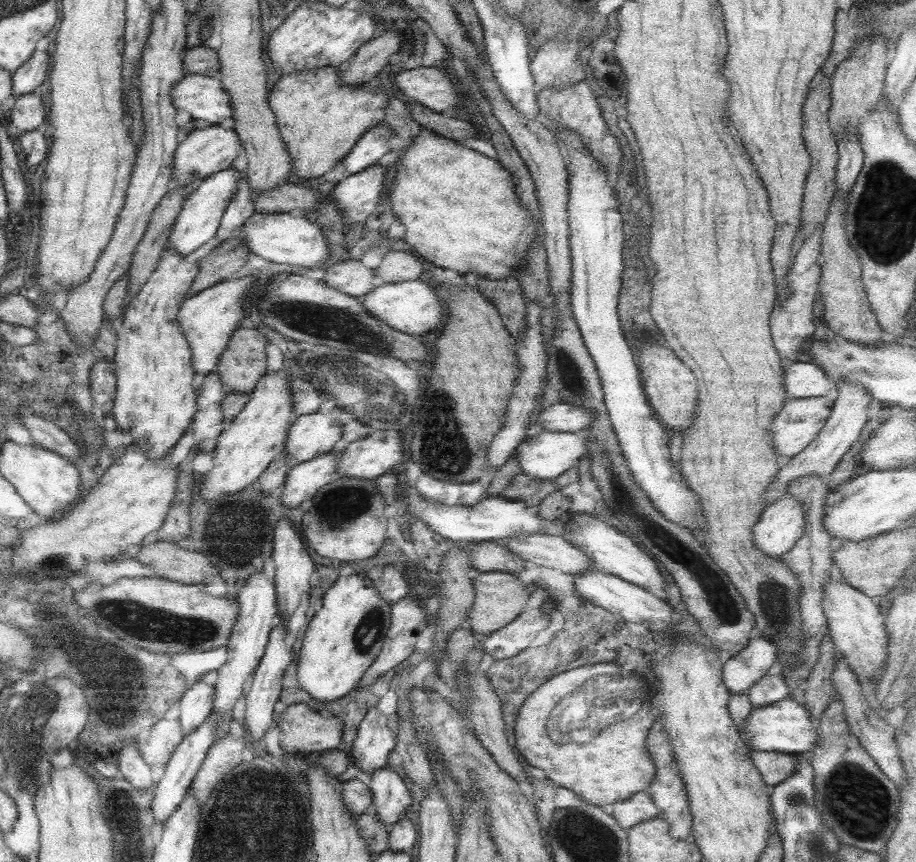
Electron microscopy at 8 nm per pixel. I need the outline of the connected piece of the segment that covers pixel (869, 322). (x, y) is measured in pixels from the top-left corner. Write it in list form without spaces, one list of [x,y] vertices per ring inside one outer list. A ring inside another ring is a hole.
[[[837,192],[828,206],[820,232],[820,251],[817,262],[820,266],[818,293],[824,308],[824,323],[839,339],[859,344],[859,346],[879,346],[882,343],[882,330],[877,324],[866,299],[866,292],[860,281],[860,262],[857,253],[849,246],[843,215],[846,209],[846,196]]]

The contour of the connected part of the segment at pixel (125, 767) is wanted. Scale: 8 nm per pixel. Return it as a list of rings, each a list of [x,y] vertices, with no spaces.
[[[124,744],[118,754],[115,765],[120,777],[127,784],[134,786],[137,790],[148,790],[150,786],[154,786],[155,780],[151,778],[151,770],[138,755],[135,744]]]

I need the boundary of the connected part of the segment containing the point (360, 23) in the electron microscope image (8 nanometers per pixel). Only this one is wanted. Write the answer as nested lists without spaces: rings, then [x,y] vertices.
[[[319,1],[298,4],[276,27],[265,44],[265,54],[280,76],[303,72],[311,68],[339,66],[373,36],[375,22],[372,15],[360,8],[347,10],[329,7]]]

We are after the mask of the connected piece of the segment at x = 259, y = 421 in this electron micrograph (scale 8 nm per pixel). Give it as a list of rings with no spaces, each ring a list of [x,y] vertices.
[[[267,371],[248,393],[243,410],[222,428],[214,446],[213,468],[207,470],[198,482],[195,495],[202,500],[215,500],[224,494],[235,494],[253,482],[259,484],[263,494],[279,491],[289,472],[284,456],[286,432],[290,427],[287,420],[293,414],[293,403],[288,389],[287,374]]]

